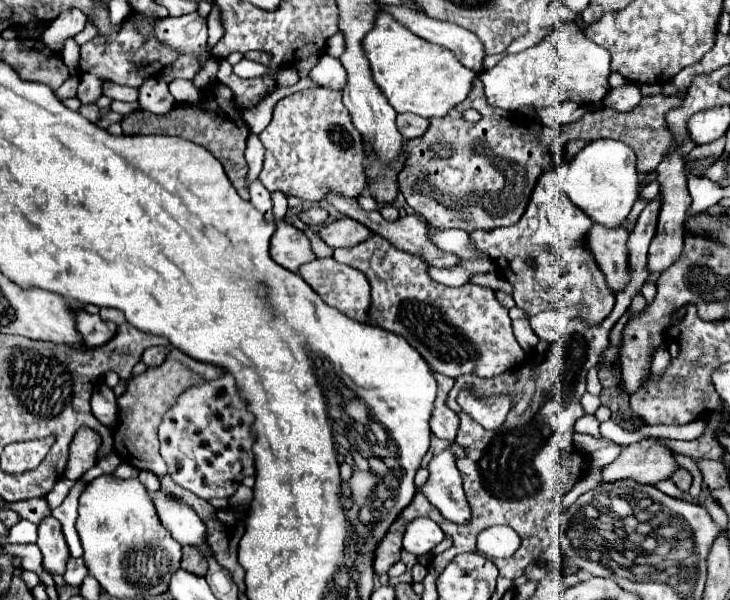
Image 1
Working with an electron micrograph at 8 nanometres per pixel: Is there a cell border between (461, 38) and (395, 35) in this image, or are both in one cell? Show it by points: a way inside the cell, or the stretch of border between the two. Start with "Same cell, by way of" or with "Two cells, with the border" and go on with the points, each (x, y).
Two cells, with the border (377, 13), (391, 14), (392, 18), (395, 18), (410, 32), (424, 40), (428, 40), (428, 42), (448, 48), (464, 66), (479, 73)

